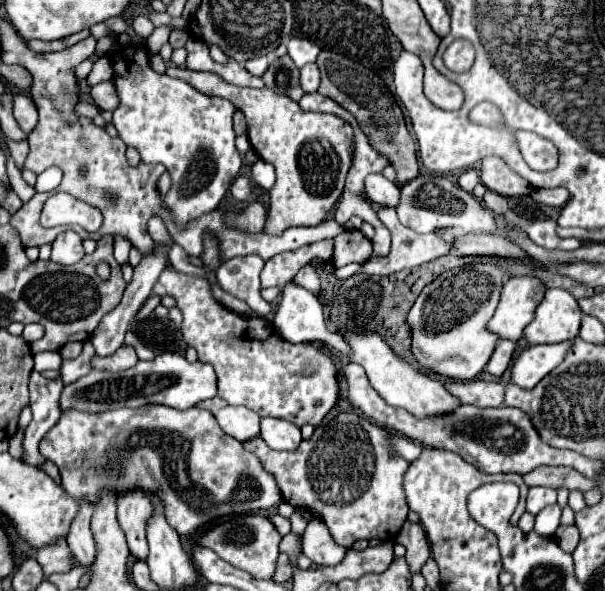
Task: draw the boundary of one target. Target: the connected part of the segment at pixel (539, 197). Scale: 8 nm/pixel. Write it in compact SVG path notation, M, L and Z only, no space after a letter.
M562 186L558 188L542 188L542 190L534 190L530 194L530 198L536 202L536 204L548 204L548 206L564 206L568 200L570 200L570 192Z

